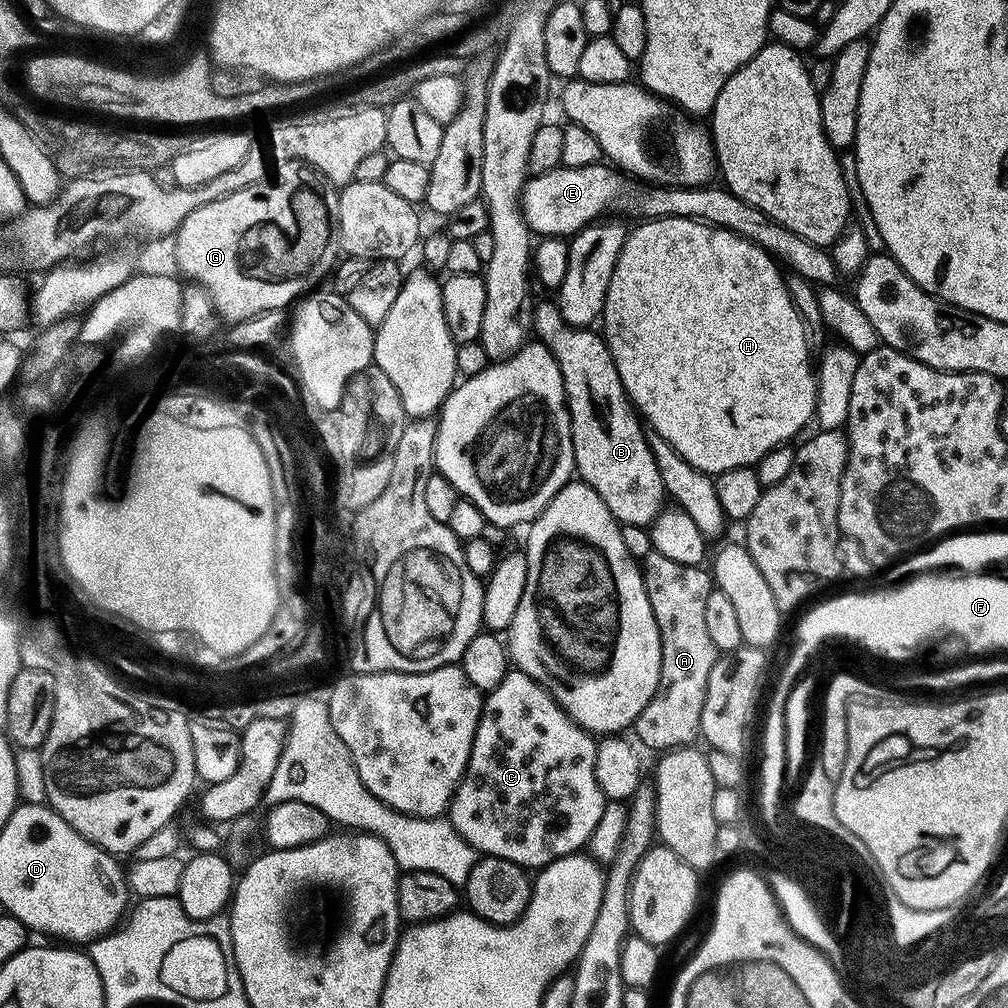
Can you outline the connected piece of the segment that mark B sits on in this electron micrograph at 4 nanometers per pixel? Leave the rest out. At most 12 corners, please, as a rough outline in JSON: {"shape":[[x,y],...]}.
{"shape":[[559,305],[530,328],[562,370],[575,475],[621,525],[666,507],[603,335]]}

